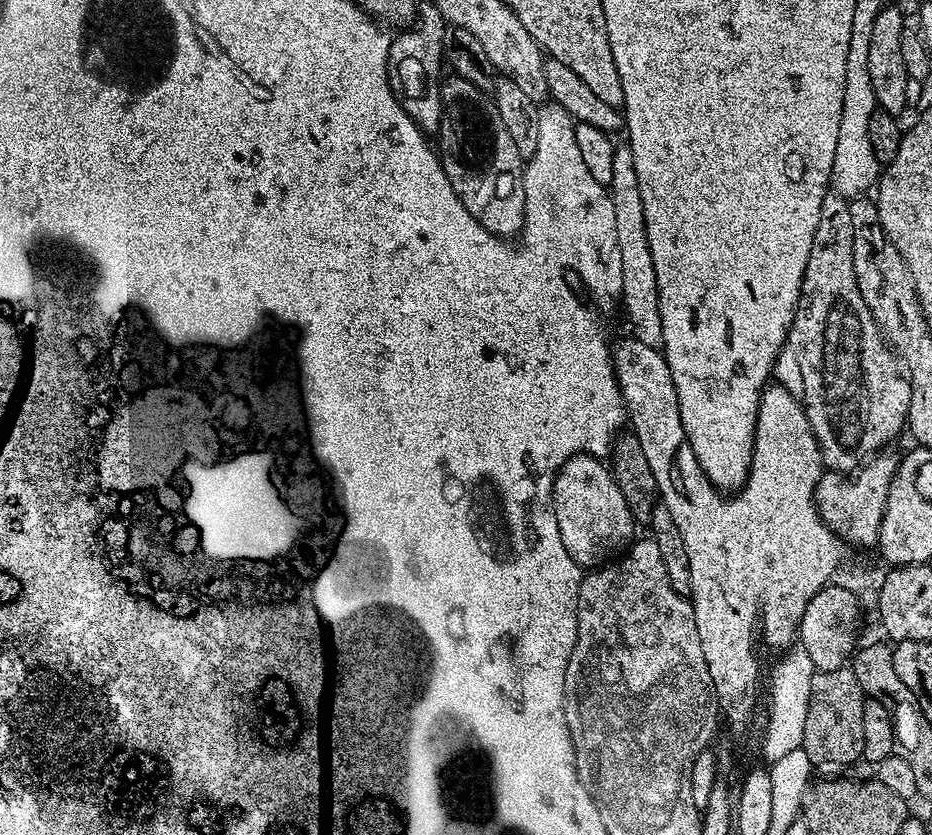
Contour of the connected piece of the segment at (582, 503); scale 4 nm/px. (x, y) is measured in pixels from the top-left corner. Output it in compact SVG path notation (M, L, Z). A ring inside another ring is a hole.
M587 454L572 456L565 462L564 467L555 473L550 489L550 511L556 518L558 534L562 538L562 546L566 550L566 554L570 554L570 558L575 564L580 565L581 569L584 570L595 569L603 561L600 559L611 548L618 547L623 540L629 539L628 541L631 541L633 539L634 521L626 506L626 498L622 498L622 490L618 490L611 471L606 470L605 465L603 468L599 464L600 462L597 457Z

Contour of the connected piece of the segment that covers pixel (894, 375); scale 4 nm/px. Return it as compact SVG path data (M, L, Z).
M829 194L822 202L822 214L818 218L818 230L814 230L814 242L810 246L810 258L806 262L806 274L804 275L804 290L800 293L800 303L796 305L796 313L792 319L792 325L788 327L788 338L786 341L787 351L793 352L798 358L798 366L802 366L802 386L804 394L802 403L804 413L808 415L808 421L812 427L814 438L820 447L820 454L825 465L830 466L833 472L851 474L861 467L869 458L877 455L896 435L905 431L908 422L908 407L910 406L910 382L896 355L884 342L880 335L878 326L866 306L862 302L862 294L858 294L858 282L854 278L854 254L852 243L854 242L854 229L850 222L849 201L845 197Z

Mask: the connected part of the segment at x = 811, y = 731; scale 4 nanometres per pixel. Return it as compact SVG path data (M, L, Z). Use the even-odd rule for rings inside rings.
M843 666L825 672L813 671L802 745L806 758L813 766L848 764L860 756L862 706L865 699L862 686L858 686L858 678L854 678L851 667Z

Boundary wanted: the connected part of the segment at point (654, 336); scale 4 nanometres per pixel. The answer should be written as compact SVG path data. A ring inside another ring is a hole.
M627 142L616 144L614 170L607 187L614 204L615 229L618 230L619 253L622 254L622 288L624 312L628 315L631 335L638 342L651 348L657 347L662 338L660 317L660 291L656 288L654 258L650 254L650 242L646 238L646 222L642 210L642 194L638 190L638 174L634 170L634 154Z

